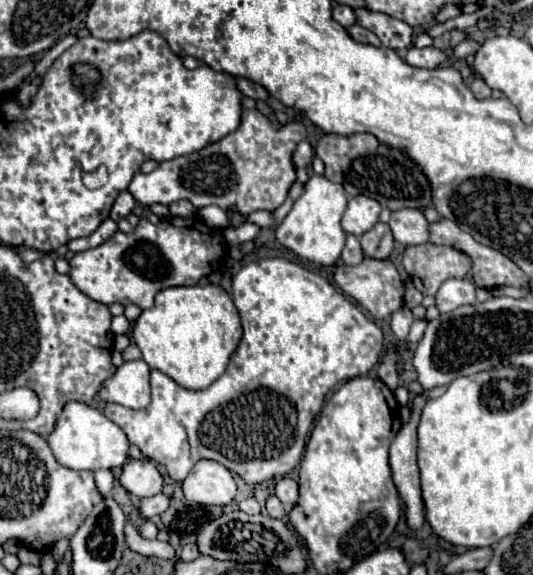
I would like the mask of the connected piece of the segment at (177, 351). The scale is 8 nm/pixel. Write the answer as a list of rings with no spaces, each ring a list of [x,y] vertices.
[[[219,285],[163,289],[157,293],[153,309],[145,309],[133,325],[133,339],[145,363],[191,391],[205,389],[223,375],[241,337],[239,311],[229,293]]]

